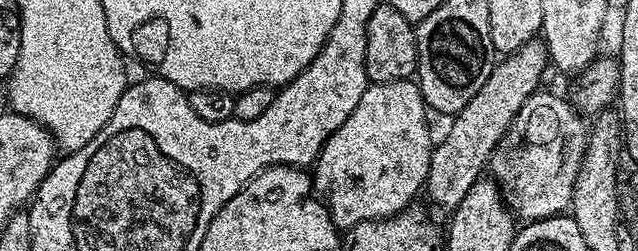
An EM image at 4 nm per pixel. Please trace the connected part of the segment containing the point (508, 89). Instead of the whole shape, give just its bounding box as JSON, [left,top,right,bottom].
[424,38,549,212]

